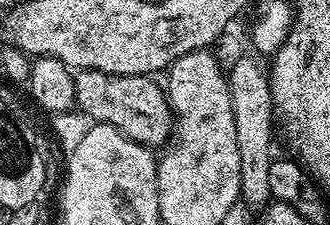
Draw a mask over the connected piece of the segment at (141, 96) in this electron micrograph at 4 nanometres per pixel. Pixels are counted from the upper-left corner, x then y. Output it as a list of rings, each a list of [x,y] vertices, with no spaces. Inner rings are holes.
[[[83,70],[75,78],[76,109],[82,110],[87,117],[93,118],[94,123],[103,126],[113,126],[123,132],[132,142],[150,148],[161,148],[170,141],[171,131],[174,129],[173,109],[169,107],[166,91],[154,79],[146,75],[111,75],[107,72]]]

